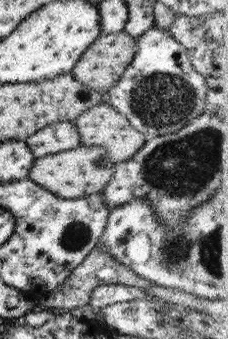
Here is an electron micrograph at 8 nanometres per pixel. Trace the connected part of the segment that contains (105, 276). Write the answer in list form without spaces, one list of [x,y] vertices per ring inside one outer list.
[[[94,246],[91,249],[91,253],[86,255],[84,259],[70,272],[70,275],[61,283],[60,289],[56,291],[51,291],[47,293],[46,296],[40,298],[38,305],[39,308],[44,309],[57,309],[57,310],[67,310],[78,308],[81,305],[89,303],[89,295],[92,288],[95,288],[100,284],[120,284],[123,286],[130,286],[136,288],[145,288],[145,285],[152,285],[153,283],[147,283],[141,277],[138,277],[131,269],[128,269],[125,265],[122,265],[119,261],[116,261],[109,253],[101,250],[98,246]]]

